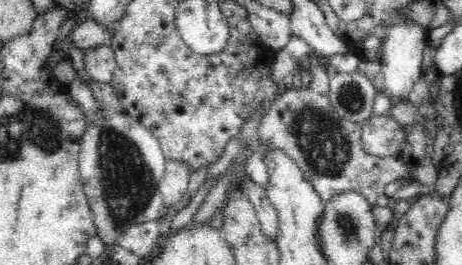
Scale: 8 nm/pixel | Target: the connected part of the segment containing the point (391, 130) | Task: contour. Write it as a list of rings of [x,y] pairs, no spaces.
[[[388,113],[372,115],[362,123],[361,140],[366,153],[376,157],[387,158],[399,154],[400,148],[405,146],[405,131],[402,125],[398,124]]]

